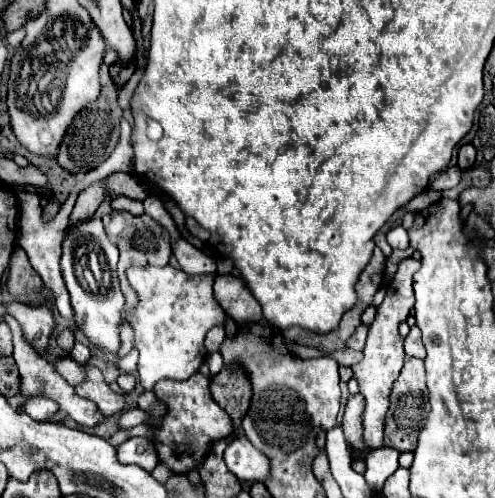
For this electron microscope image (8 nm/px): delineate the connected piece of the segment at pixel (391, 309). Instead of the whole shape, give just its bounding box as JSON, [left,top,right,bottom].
[353,258,419,450]

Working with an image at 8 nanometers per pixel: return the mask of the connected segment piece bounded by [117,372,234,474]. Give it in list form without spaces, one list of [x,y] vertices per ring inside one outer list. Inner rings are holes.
[[[195,372],[193,376],[185,380],[161,380],[153,388],[155,396],[167,406],[165,416],[159,422],[153,422],[149,414],[141,408],[121,412],[117,426],[121,430],[131,430],[133,426],[151,426],[155,432],[155,450],[161,460],[173,474],[187,474],[201,466],[201,462],[207,456],[207,448],[218,440],[225,440],[234,431],[233,422],[229,414],[213,400],[209,390],[209,378],[205,378],[201,372]]]

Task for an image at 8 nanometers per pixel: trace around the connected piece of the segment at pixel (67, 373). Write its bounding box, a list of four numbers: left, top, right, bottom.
[55,358,85,386]

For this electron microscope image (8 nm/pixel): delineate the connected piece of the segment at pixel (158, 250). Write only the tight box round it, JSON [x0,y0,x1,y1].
[103,212,171,280]

